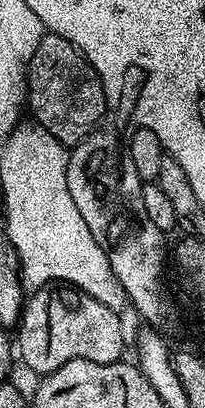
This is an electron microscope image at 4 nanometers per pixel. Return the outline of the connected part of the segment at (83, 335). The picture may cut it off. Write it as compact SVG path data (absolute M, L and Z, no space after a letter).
M53 283L44 285L38 290L35 290L24 302L24 314L20 317L18 332L20 332L20 345L18 341L18 357L24 360L24 365L28 369L33 369L36 375L47 375L53 373L58 367L62 367L66 363L70 363L74 359L86 359L90 363L114 363L121 360L124 354L124 325L120 322L121 314L115 309L106 307L106 303L98 303L98 299L94 299L90 295L86 295L82 290L74 288L73 285L63 283Z

